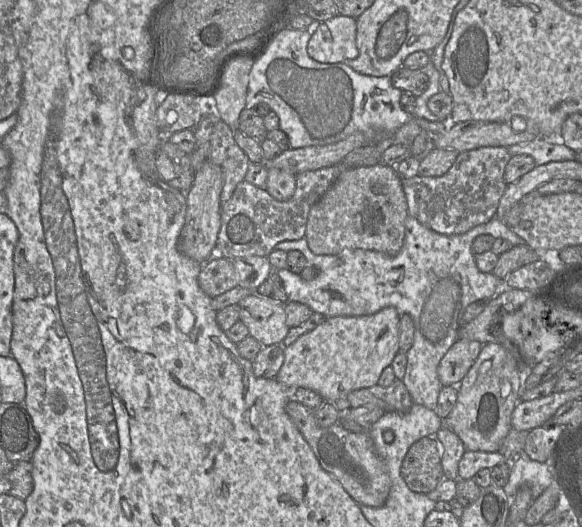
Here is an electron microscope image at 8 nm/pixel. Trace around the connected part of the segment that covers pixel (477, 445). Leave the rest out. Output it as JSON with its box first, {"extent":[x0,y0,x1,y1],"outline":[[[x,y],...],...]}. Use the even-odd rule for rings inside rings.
{"extent":[444,343,522,452],"outline":[[[497,343],[482,345],[478,358],[463,378],[461,384],[452,386],[457,388],[458,398],[455,407],[444,419],[444,425],[449,427],[460,438],[466,451],[498,452],[501,442],[512,429],[511,416],[520,401],[519,388],[521,384],[522,371],[515,352]]]}

